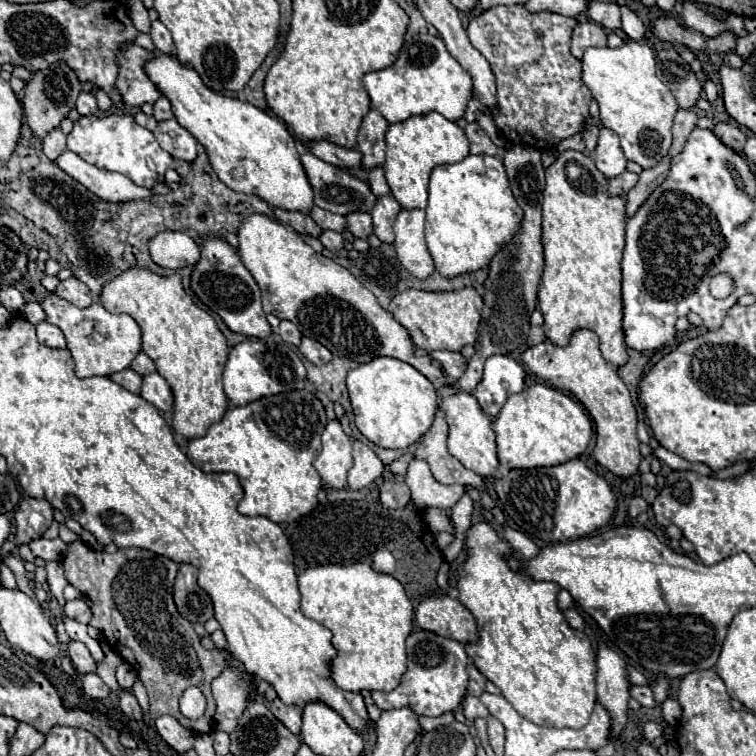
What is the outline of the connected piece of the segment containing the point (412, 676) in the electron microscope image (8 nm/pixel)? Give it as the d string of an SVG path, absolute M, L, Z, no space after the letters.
M415 629L407 637L407 671L399 687L389 693L371 691L371 697L381 711L409 707L415 715L437 717L447 711L455 711L461 705L469 681L465 667L467 667L467 653L459 641L441 637L431 631Z

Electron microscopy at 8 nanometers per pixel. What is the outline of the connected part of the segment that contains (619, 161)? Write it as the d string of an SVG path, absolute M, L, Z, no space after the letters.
M603 127L601 129L601 135L599 135L599 143L595 147L595 153L593 153L593 159L595 159L595 165L597 169L607 177L607 179L613 179L617 175L621 175L625 171L625 165L627 165L627 159L623 155L623 149L619 145L619 137Z

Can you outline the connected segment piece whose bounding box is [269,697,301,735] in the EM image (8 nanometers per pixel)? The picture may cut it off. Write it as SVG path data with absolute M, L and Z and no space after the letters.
M279 697L275 701L271 701L269 711L295 735L301 733L301 707L297 705L285 705Z

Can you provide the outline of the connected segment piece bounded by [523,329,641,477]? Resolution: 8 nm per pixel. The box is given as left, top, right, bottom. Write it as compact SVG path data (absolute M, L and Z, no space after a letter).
M575 329L565 347L543 341L529 347L523 353L523 363L531 373L541 377L553 389L575 395L595 421L595 449L593 457L599 465L619 477L631 477L637 473L641 463L639 439L637 439L637 411L631 403L629 389L617 375L617 371L601 357L599 337L591 329Z

